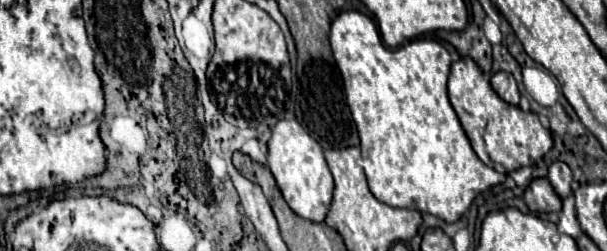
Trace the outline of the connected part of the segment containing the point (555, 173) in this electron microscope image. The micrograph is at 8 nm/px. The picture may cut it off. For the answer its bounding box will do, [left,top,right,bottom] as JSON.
[547,160,571,198]

